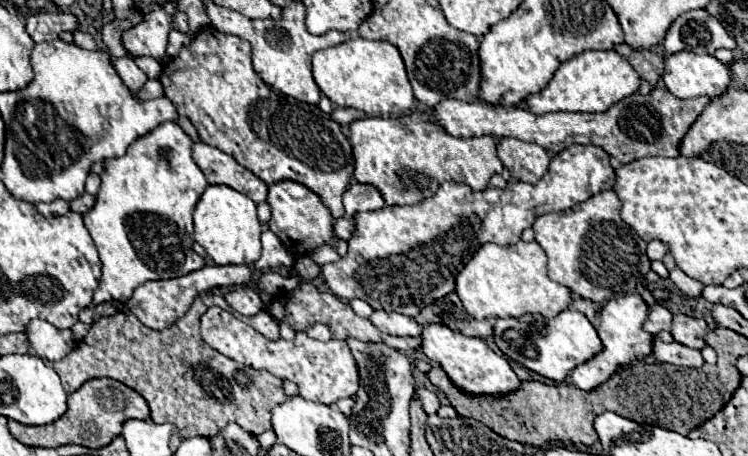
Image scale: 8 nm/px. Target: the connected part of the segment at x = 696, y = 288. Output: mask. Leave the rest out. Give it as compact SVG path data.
M679 268L669 270L669 278L675 282L675 286L677 286L685 296L689 296L689 298L701 296L703 284L701 284L699 280L693 280L693 278L689 278L687 274L683 274L683 270L679 270Z

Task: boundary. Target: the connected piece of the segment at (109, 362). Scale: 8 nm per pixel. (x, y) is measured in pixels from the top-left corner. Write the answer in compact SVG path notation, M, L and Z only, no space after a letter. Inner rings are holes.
M199 294L191 308L187 310L185 316L177 318L171 326L165 330L151 330L135 318L131 312L117 312L113 316L99 318L87 336L79 342L79 346L61 358L59 362L53 362L55 372L59 374L63 388L67 394L75 392L79 386L83 386L91 378L113 378L123 382L125 386L133 388L139 392L151 410L151 420L161 424L161 422L171 422L181 430L183 438L193 438L193 436L205 436L211 438L215 436L225 424L237 422L243 430L249 434L261 434L265 430L271 430L271 410L273 406L281 404L287 400L281 380L275 378L271 372L265 370L253 370L243 364L237 364L235 360L215 352L211 346L207 346L199 334L199 318L209 306L225 306L225 298L221 294Z

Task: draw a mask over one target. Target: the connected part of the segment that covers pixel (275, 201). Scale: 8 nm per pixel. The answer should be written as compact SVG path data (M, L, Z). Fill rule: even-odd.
M287 180L271 184L267 204L271 206L269 228L279 236L279 240L293 256L305 256L325 242L331 242L333 246L337 244L337 238L333 238L335 220L329 216L329 210L323 206L323 202L303 184Z

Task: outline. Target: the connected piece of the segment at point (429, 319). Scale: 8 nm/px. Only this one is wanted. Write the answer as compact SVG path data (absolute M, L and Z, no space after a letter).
M449 294L429 306L425 306L417 318L415 318L421 326L425 324L433 324L433 322L443 322L445 326L453 328L453 330L461 330L463 334L469 336L479 336L479 338L489 338L493 336L493 326L489 320L473 320L461 300L457 298L457 294Z

